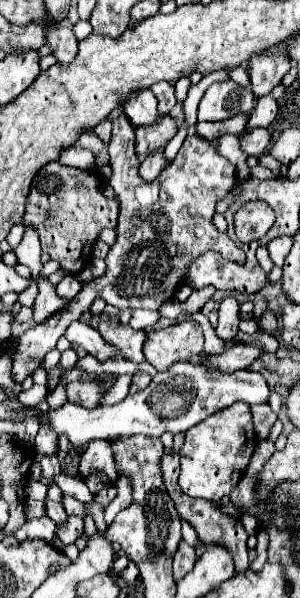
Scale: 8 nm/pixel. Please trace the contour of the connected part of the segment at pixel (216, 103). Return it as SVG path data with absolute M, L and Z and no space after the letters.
M234 81L212 83L198 107L198 121L222 121L236 113L250 113L254 107L254 93Z

